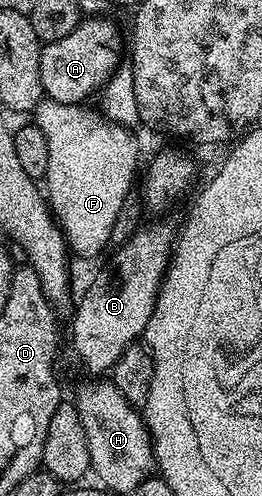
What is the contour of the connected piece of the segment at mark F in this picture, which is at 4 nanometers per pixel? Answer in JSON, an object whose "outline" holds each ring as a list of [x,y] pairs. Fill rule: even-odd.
{"outline":[[[45,98],[34,112],[34,122],[37,127],[42,129],[42,133],[46,133],[46,145],[50,145],[50,169],[46,169],[46,199],[50,204],[50,210],[58,222],[60,229],[64,234],[64,238],[70,248],[73,256],[81,255],[84,259],[92,259],[95,255],[100,255],[106,251],[108,242],[111,237],[111,230],[114,227],[114,221],[118,221],[118,213],[122,208],[123,202],[126,201],[127,195],[133,190],[132,174],[136,171],[136,143],[132,140],[132,131],[127,126],[121,126],[116,122],[111,122],[103,114],[94,112],[88,108],[88,105],[78,103],[63,103],[62,101],[54,101]]]}

